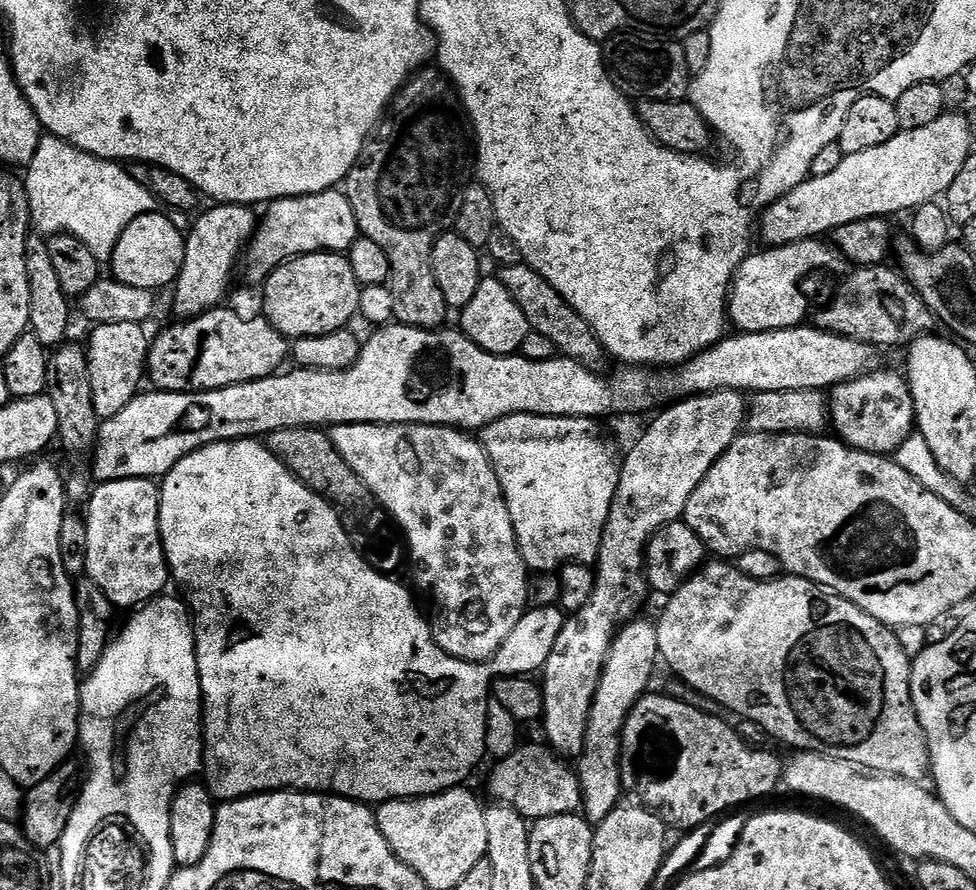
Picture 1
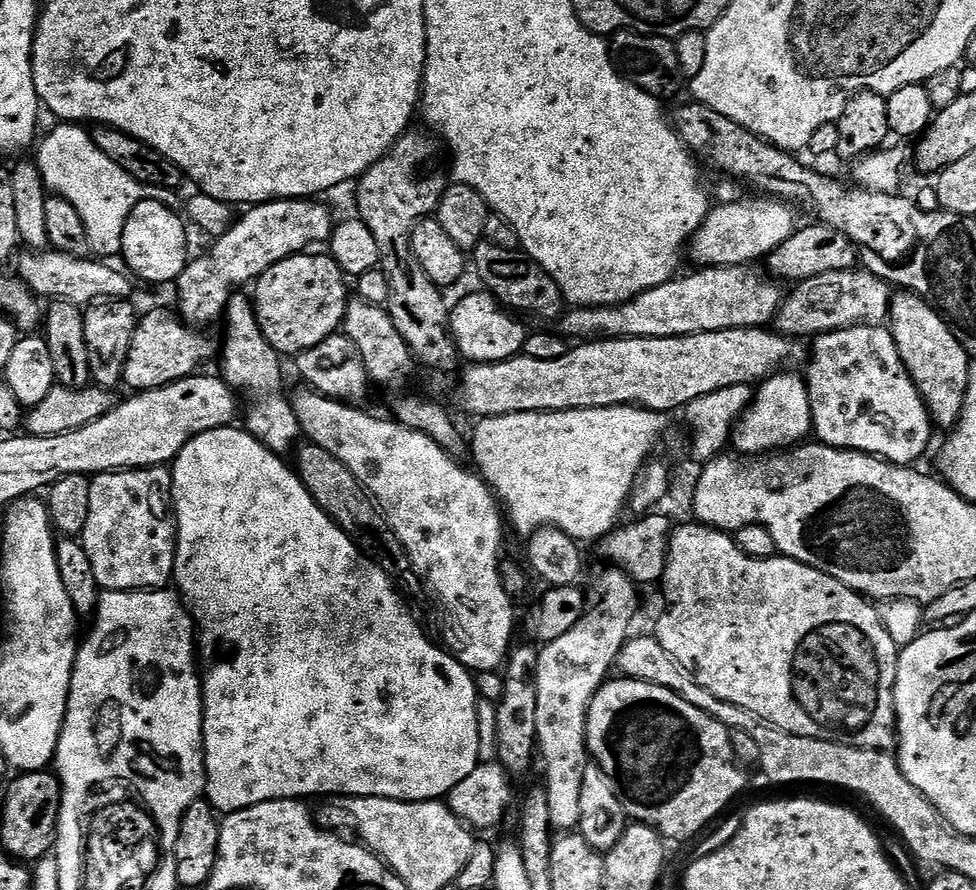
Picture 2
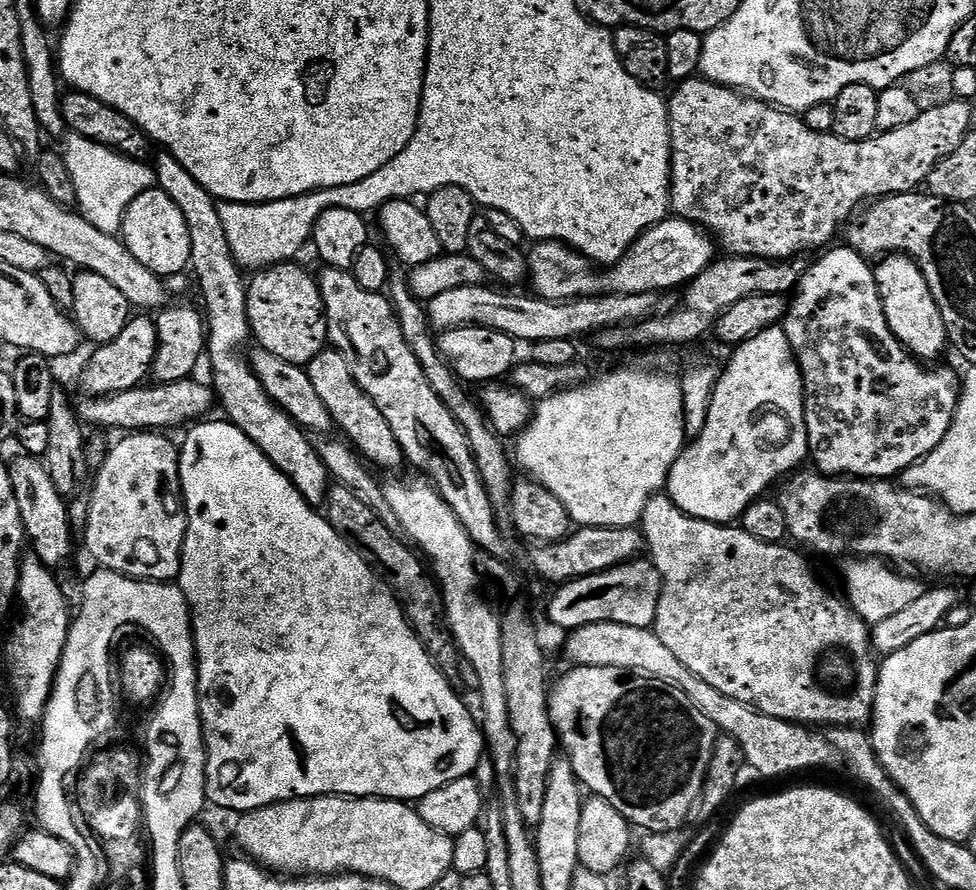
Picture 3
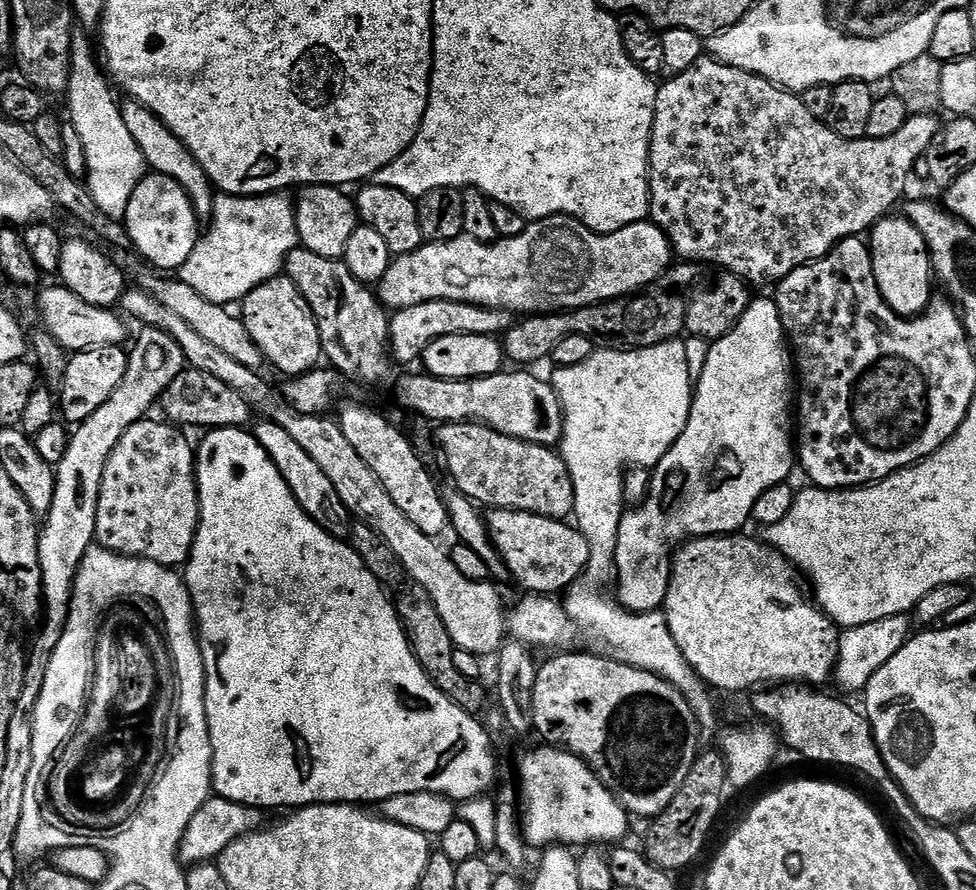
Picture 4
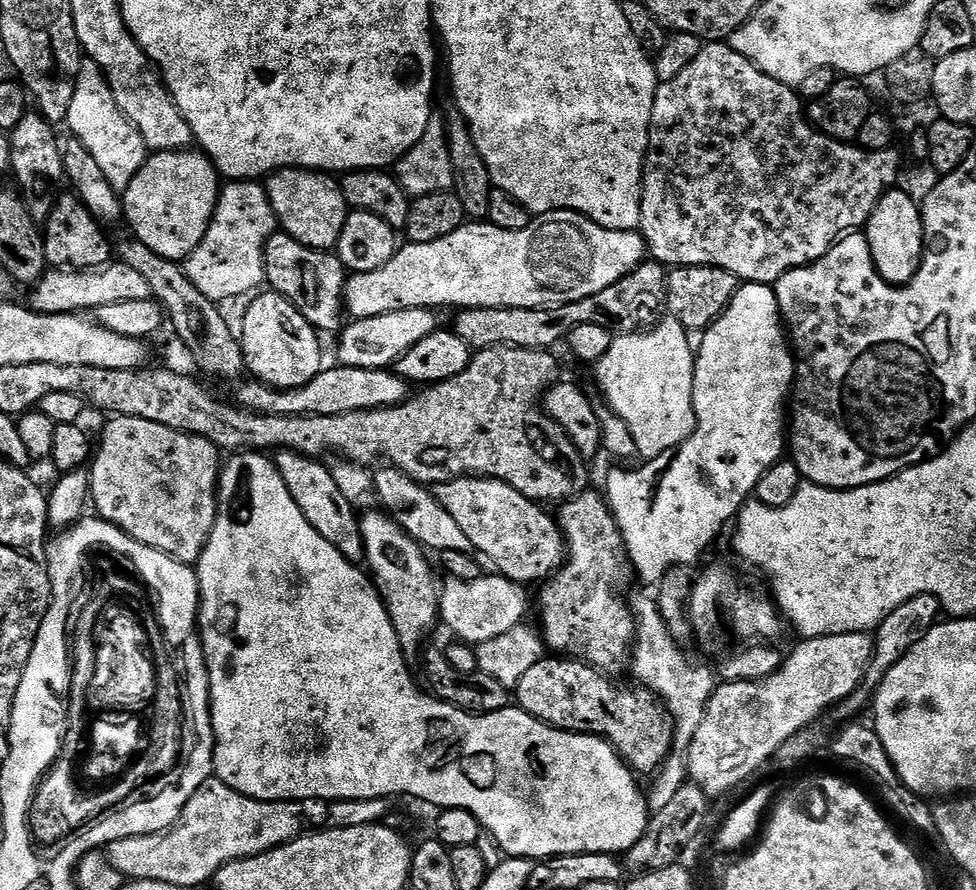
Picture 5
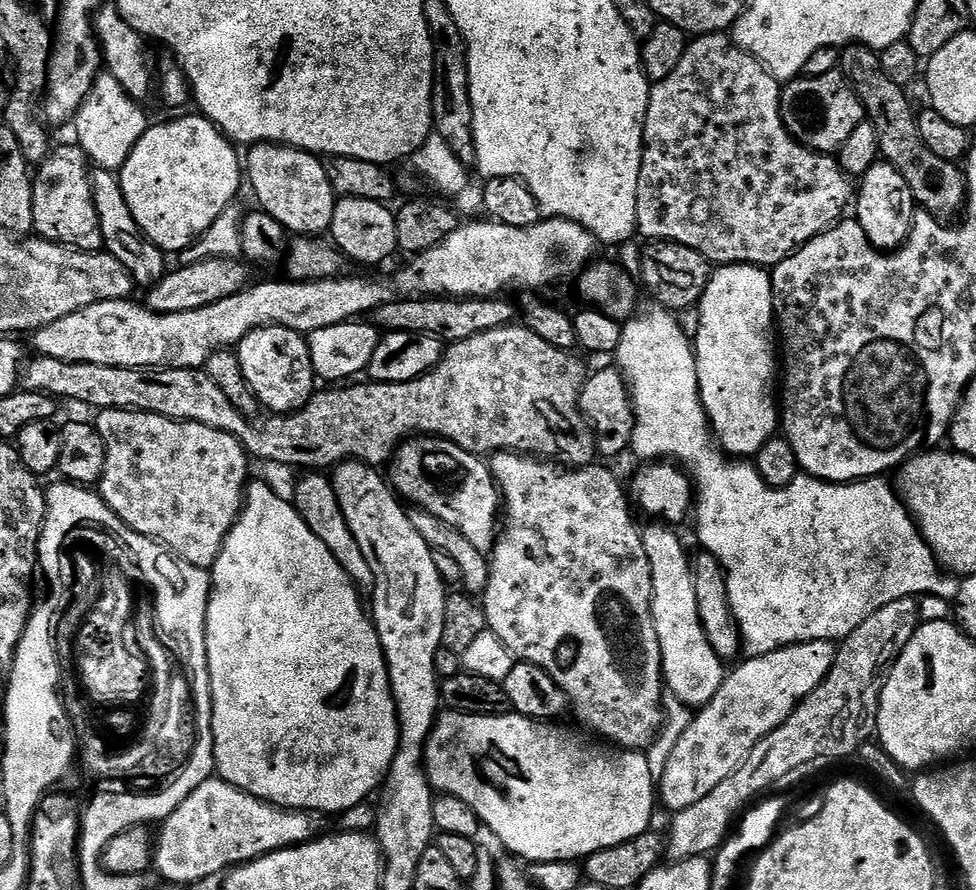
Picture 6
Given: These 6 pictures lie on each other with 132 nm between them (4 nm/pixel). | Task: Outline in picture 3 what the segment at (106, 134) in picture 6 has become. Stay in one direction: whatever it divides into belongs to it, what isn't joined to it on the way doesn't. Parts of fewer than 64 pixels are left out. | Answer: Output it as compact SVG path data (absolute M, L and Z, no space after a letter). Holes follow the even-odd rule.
M75 134L69 135L62 145L62 155L70 170L70 178L74 178L80 215L85 216L95 228L102 230L102 234L117 235L123 229L124 215L130 202L134 202L138 194L154 187L153 165L142 160L131 160L113 148Z

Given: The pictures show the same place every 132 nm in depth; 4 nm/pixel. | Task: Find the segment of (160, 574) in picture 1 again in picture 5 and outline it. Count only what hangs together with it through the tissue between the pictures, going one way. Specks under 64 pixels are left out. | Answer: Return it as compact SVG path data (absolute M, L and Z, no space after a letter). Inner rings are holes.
M113 415L109 420L112 421L105 426L100 440L98 436L98 447L95 449L94 459L90 464L90 504L93 509L96 507L95 515L101 520L118 526L123 532L130 534L130 538L134 538L154 550L162 550L174 557L178 562L195 565L202 554L202 550L208 545L210 534L214 530L218 485L222 471L222 459L220 460L220 456L222 457L221 449L215 448L206 438L191 436L188 432L170 430L170 426L162 426L158 422L146 422L146 418Z

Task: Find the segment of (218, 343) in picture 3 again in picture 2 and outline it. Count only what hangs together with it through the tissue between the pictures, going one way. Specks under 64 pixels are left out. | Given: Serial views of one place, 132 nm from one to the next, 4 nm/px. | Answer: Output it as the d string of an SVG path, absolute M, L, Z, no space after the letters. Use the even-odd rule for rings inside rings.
M233 294L224 310L224 353L220 356L219 375L233 392L248 399L248 424L246 431L255 440L262 442L271 452L291 453L294 445L301 439L298 418L292 409L291 399L284 396L284 368L280 353L275 352L266 342L258 326L256 310L251 299L244 294Z

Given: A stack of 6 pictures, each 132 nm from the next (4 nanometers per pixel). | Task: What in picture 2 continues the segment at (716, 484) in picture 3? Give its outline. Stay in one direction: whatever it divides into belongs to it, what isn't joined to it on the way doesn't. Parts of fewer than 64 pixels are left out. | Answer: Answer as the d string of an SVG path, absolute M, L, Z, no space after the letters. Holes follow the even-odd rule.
M773 374L755 389L751 404L741 413L731 431L730 444L732 448L737 448L737 453L748 458L759 458L809 439L812 411L805 381L801 377L799 380L796 376L784 375Z

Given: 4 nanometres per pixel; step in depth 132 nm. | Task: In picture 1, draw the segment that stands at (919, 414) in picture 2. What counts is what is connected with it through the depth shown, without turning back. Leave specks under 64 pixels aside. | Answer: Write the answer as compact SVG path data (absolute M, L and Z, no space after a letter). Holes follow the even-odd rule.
M869 370L864 373L863 376L854 378L853 380L847 380L841 384L837 384L835 388L831 389L830 392L830 424L834 429L836 427L835 435L839 439L843 440L849 448L857 448L860 452L874 452L877 454L888 454L893 450L898 449L900 444L903 443L905 439L911 436L914 432L914 425L916 423L916 411L912 405L912 392L908 388L907 379L903 375L900 376L896 372L876 372L877 370Z

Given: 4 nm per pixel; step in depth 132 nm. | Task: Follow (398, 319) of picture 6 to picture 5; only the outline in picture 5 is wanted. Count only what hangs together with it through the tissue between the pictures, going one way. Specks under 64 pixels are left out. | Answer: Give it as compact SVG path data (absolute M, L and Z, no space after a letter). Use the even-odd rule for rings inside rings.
M648 258L626 278L614 282L614 286L606 286L606 290L598 290L598 294L590 294L590 298L582 298L569 304L554 304L551 308L462 308L455 313L454 331L473 350L493 348L494 346L510 346L526 350L555 349L555 344L563 341L574 330L574 326L602 326L614 334L629 336L632 332L643 332L661 319L668 303L668 272L665 265Z

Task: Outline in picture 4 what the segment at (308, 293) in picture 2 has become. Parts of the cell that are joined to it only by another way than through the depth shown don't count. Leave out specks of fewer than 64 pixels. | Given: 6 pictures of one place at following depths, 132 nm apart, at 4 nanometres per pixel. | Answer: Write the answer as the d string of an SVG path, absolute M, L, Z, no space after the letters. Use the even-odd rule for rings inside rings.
M283 274L272 280L262 282L242 302L242 319L246 330L250 330L250 338L258 346L258 350L269 365L273 364L284 378L305 376L321 363L320 335L318 322L298 286L289 276Z

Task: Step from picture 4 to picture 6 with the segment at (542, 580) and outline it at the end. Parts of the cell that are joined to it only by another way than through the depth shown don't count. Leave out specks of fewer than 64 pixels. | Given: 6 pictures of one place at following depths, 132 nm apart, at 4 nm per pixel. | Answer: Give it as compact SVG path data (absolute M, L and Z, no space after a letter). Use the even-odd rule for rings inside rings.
M426 435L409 438L396 449L390 461L390 484L397 497L403 498L409 505L412 503L421 512L442 518L442 522L454 526L454 530L458 530L458 534L462 534L474 550L488 554L498 535L502 501L491 467L480 460L483 459L477 453L462 450L449 440Z

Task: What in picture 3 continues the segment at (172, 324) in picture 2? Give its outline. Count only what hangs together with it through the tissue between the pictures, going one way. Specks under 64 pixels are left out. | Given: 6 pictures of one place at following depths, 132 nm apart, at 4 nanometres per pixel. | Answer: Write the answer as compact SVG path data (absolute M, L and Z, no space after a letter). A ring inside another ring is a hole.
M136 314L129 319L128 324L114 338L114 342L99 345L96 353L88 360L84 373L80 376L80 384L85 388L89 397L113 396L131 388L141 387L149 379L152 363L156 357L158 334L156 321L151 315Z

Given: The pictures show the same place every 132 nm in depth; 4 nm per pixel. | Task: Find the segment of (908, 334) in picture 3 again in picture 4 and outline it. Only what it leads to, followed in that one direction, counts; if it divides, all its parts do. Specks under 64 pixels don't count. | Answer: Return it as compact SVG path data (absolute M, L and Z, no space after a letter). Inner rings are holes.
M889 214L884 219L878 221L874 227L870 229L870 255L872 257L872 277L876 279L876 285L880 291L880 297L883 298L890 306L890 310L894 310L898 316L911 318L919 316L921 312L928 309L928 304L934 299L932 292L932 284L934 288L934 273L932 270L932 256L928 252L926 242L922 238L922 234L918 234L918 230L903 215Z

